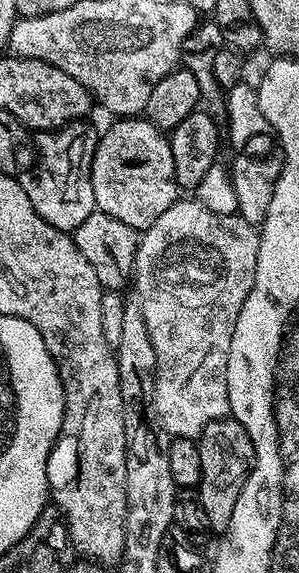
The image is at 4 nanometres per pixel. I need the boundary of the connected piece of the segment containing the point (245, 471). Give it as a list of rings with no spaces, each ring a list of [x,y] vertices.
[[[227,418],[208,422],[208,426],[204,426],[198,435],[197,442],[200,450],[200,482],[196,491],[200,506],[204,506],[210,532],[221,534],[228,530],[228,522],[232,522],[236,498],[240,498],[240,490],[244,490],[244,482],[254,464],[252,438],[248,438],[248,430],[244,430],[238,420]]]

